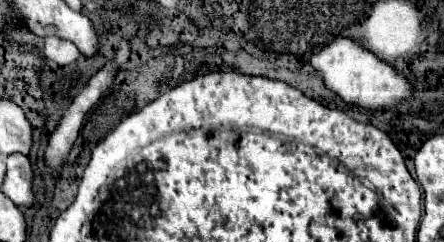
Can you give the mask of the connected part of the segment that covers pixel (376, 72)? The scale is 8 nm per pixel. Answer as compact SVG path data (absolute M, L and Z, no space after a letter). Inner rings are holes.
M342 37L326 45L320 53L310 57L310 65L320 73L324 85L338 93L346 103L356 103L368 109L382 109L392 107L394 103L400 103L412 95L412 87L400 71L392 69L388 63L380 61L374 53L360 47L352 39Z

